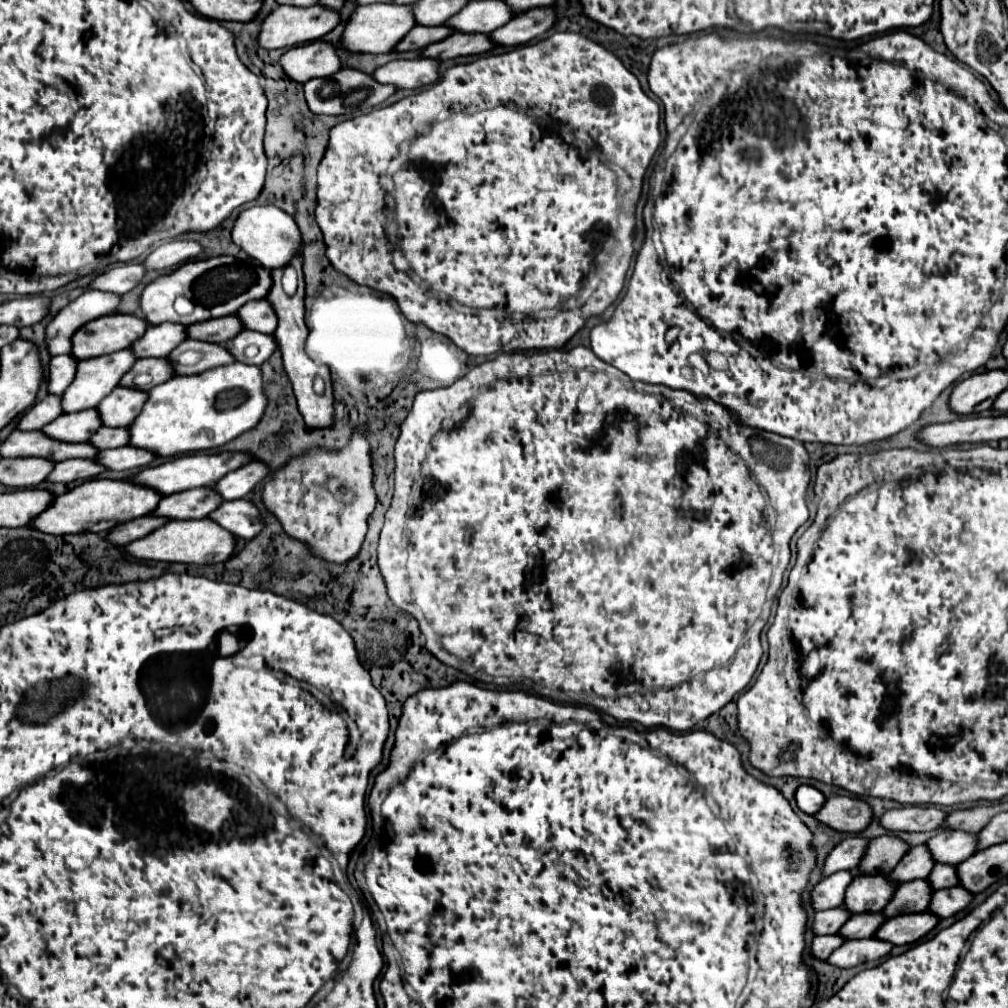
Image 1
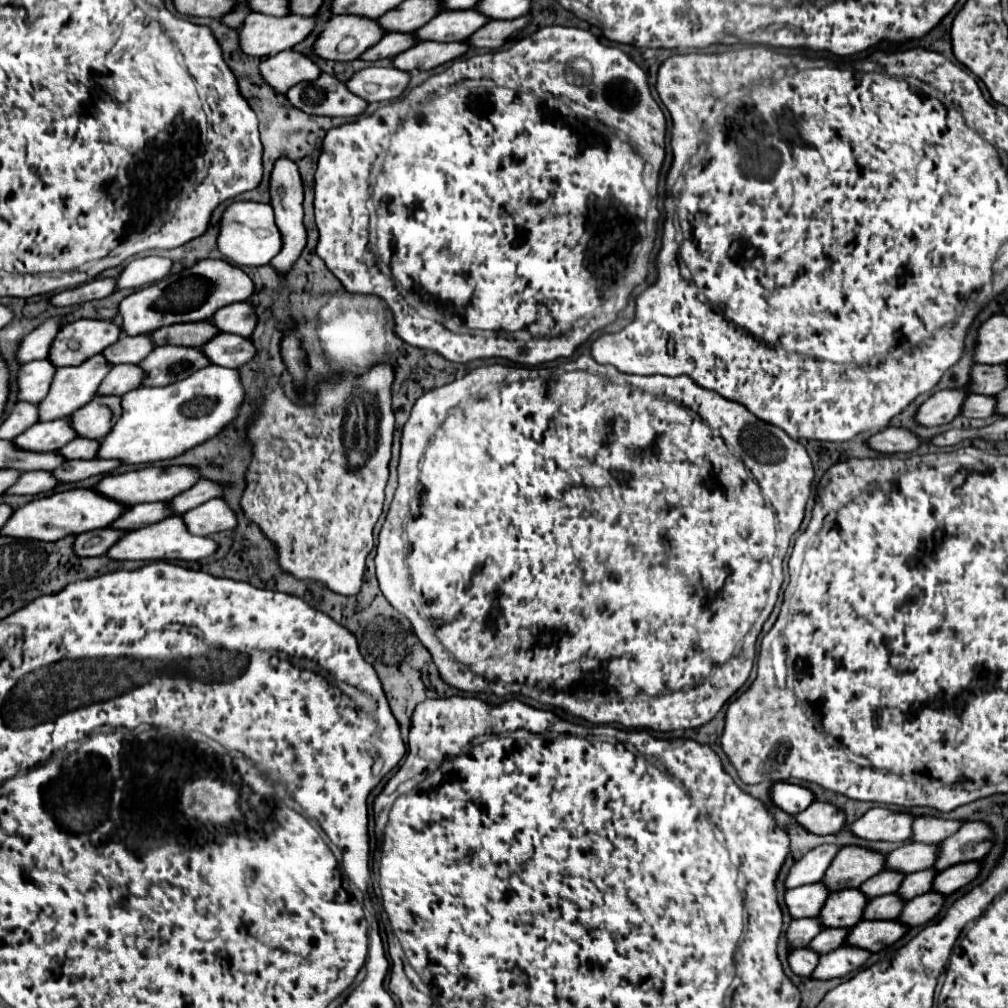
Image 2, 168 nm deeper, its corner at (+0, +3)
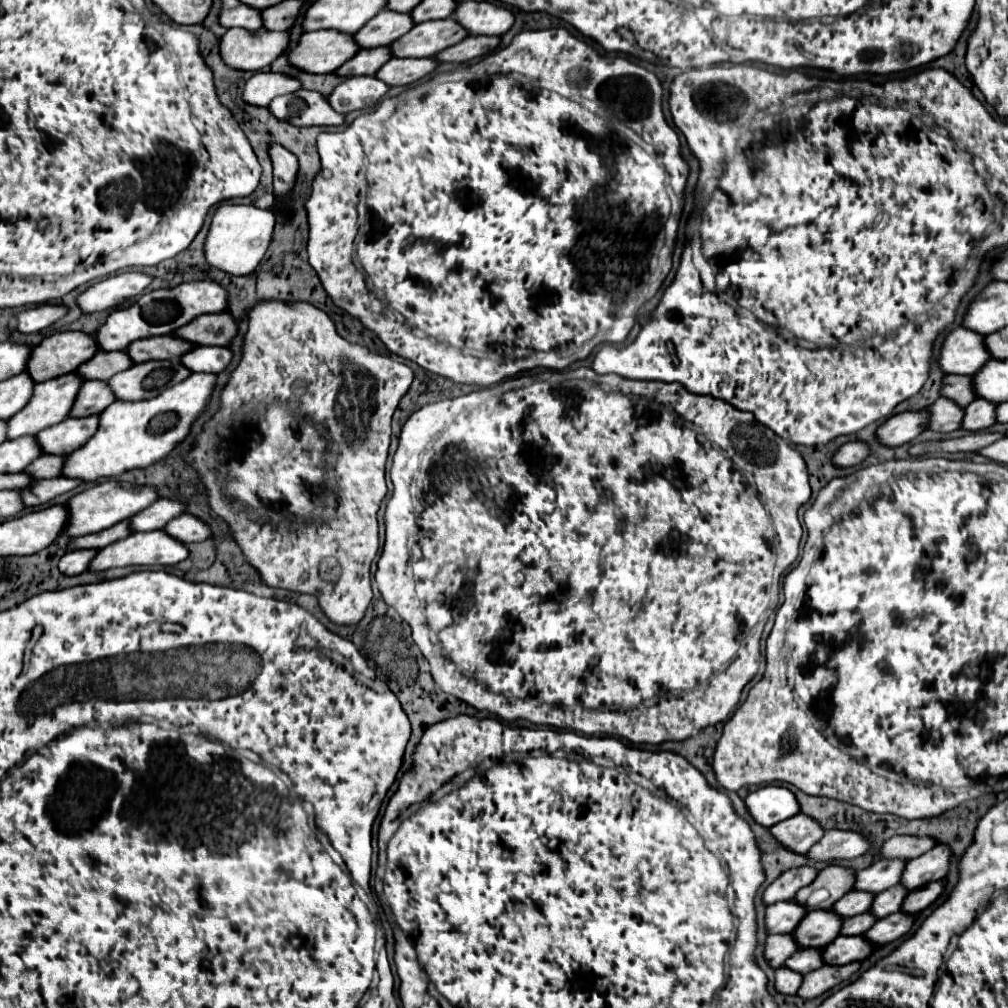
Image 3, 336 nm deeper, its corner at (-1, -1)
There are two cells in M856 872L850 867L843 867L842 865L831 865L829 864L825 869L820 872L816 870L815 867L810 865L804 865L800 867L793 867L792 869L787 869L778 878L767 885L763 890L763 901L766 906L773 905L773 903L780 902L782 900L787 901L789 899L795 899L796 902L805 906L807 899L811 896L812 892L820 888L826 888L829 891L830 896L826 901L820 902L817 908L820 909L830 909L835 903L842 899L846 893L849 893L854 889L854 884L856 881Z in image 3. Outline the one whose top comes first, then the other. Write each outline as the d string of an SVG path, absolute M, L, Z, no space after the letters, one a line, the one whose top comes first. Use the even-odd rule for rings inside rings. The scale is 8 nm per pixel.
M829 864L825 869L818 872L818 876L815 877L814 881L811 881L806 887L802 887L802 889L796 893L795 900L805 906L812 892L820 888L826 888L830 896L826 901L820 902L817 908L830 909L839 899L842 899L846 893L854 889L856 872L857 871L854 871L854 869L850 867Z
M810 865L787 869L771 885L764 887L763 901L765 905L770 906L782 900L795 899L796 893L814 881L816 876L818 876L818 871Z

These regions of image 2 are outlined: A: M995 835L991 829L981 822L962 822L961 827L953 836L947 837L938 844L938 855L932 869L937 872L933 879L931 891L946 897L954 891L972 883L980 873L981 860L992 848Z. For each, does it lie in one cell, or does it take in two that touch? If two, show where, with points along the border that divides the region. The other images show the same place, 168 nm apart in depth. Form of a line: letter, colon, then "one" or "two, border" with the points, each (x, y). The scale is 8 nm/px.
A: two, border (978, 863), (976, 861), (968, 861), (953, 864), (937, 872)

